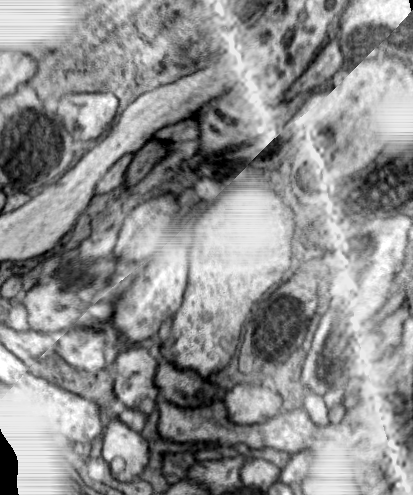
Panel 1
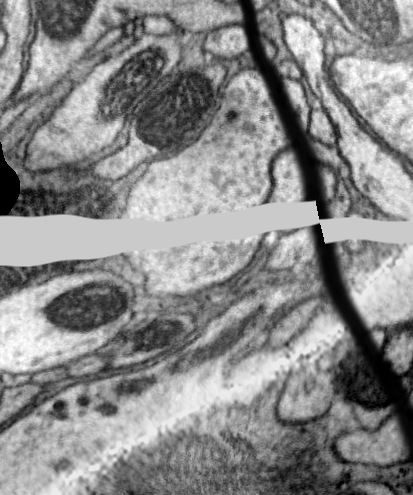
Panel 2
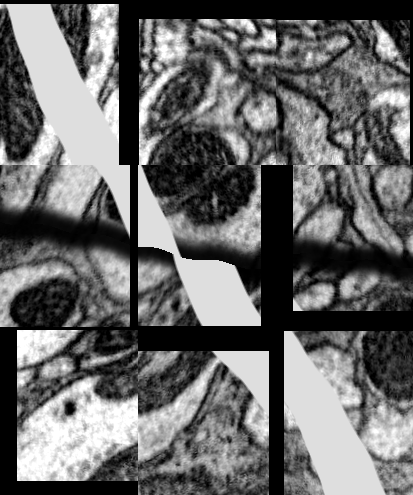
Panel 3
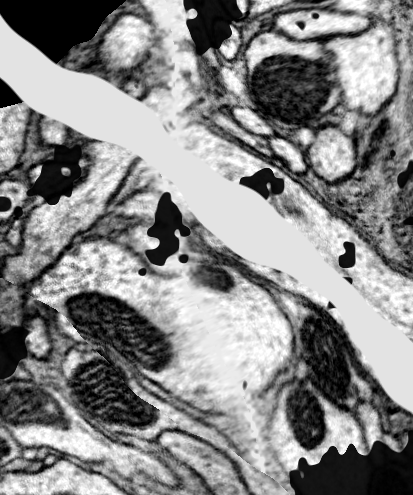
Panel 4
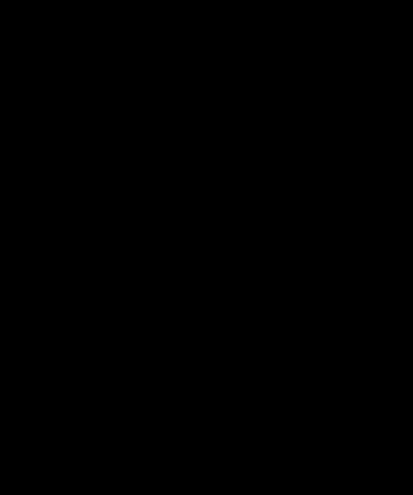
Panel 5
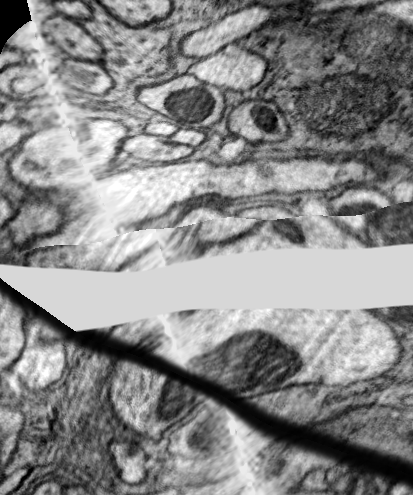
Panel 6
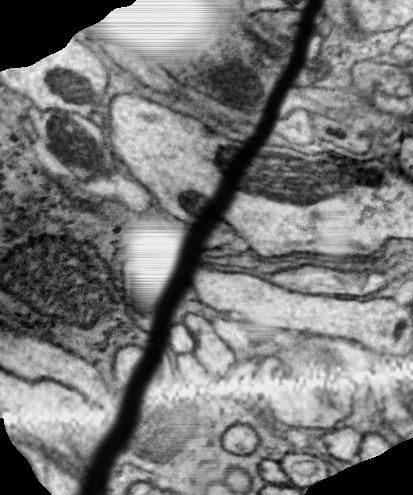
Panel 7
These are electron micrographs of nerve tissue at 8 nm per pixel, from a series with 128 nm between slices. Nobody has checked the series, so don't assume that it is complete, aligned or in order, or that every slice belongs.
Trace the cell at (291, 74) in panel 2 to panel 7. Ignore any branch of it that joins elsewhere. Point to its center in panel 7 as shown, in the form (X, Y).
(311, 279)

